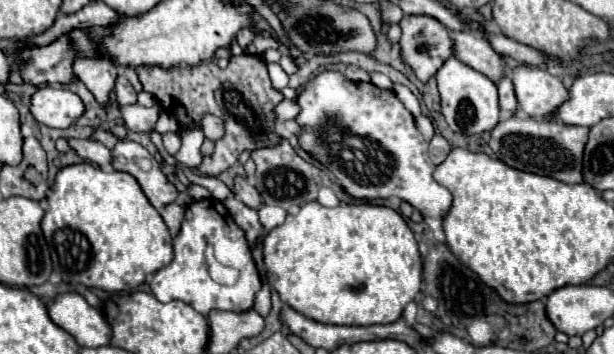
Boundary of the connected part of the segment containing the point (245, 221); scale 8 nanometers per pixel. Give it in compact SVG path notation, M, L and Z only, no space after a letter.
M228 196L226 200L222 200L222 204L224 204L226 210L232 214L234 222L246 232L248 242L254 246L254 244L256 244L256 238L264 236L262 224L260 224L260 220L258 220L258 212L256 212L254 208L248 208L244 202L236 200L234 196Z

